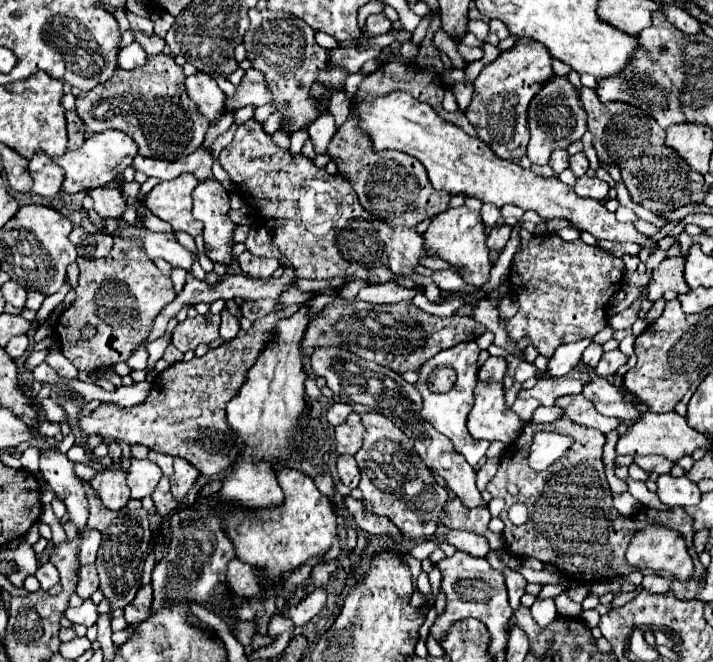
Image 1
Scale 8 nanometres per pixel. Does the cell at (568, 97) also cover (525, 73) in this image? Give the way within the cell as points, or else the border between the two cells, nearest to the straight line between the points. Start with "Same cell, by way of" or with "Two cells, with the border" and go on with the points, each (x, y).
Two cells, with the border (530, 138), (528, 126), (529, 105), (532, 103), (533, 97), (538, 95), (539, 91), (547, 83), (550, 83), (554, 76)

